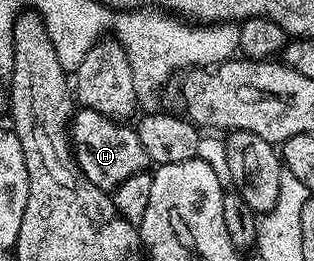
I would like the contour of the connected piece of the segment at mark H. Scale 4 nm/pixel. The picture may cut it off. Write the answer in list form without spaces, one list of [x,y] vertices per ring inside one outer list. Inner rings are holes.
[[[79,107],[69,121],[68,131],[70,146],[74,150],[74,161],[80,166],[84,178],[92,182],[92,186],[113,193],[120,182],[124,182],[124,178],[132,178],[132,174],[147,167],[144,146],[140,146],[138,133],[129,123],[113,120],[92,108]]]

